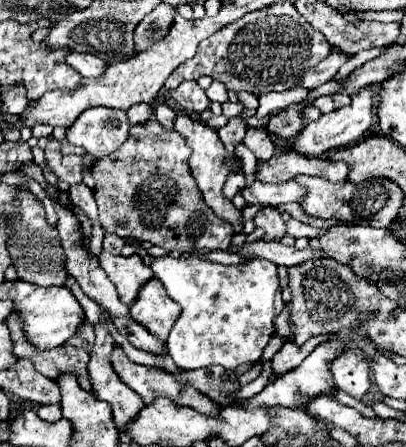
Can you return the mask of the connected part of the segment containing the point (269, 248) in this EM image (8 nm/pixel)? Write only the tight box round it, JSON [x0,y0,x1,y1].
[237,240,325,266]

